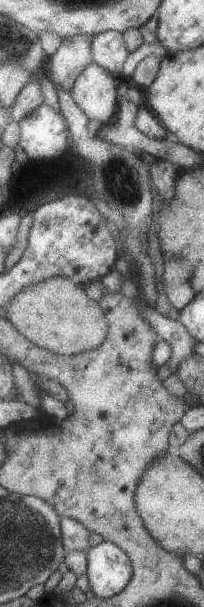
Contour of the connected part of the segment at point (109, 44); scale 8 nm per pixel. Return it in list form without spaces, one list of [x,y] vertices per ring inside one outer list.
[[[113,30],[96,34],[90,39],[92,62],[110,73],[119,73],[128,55],[120,32]]]

